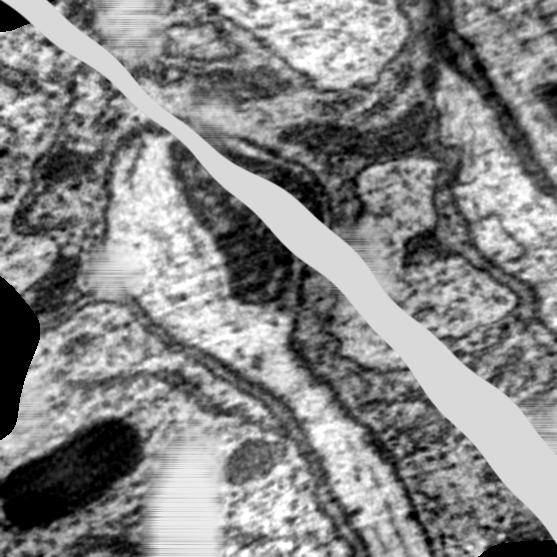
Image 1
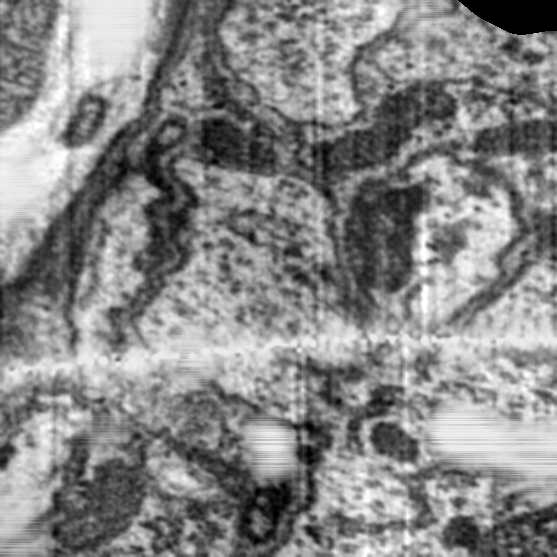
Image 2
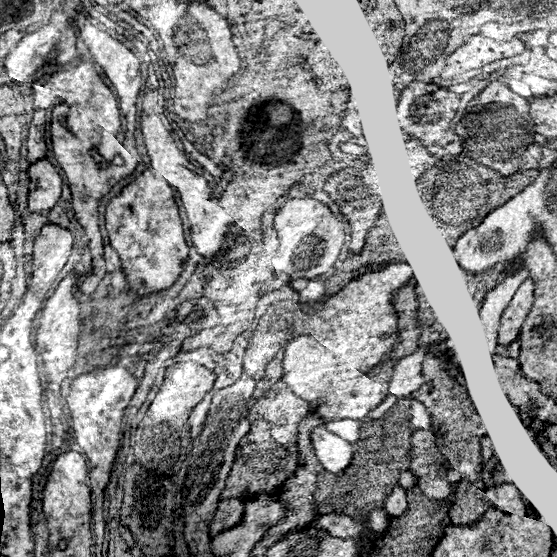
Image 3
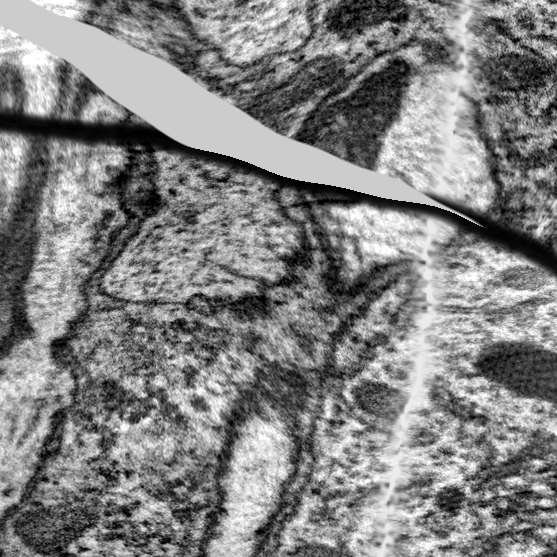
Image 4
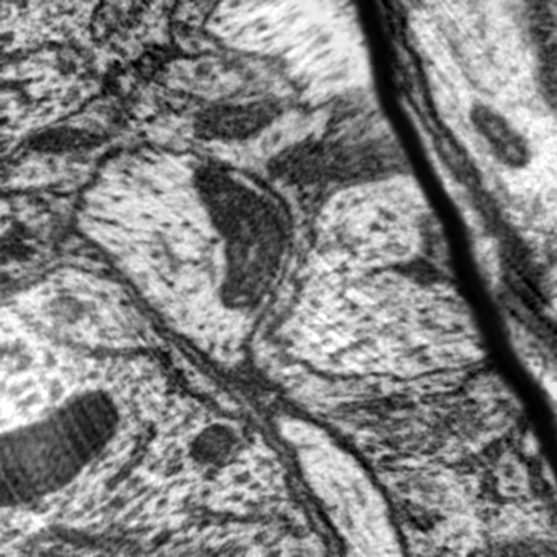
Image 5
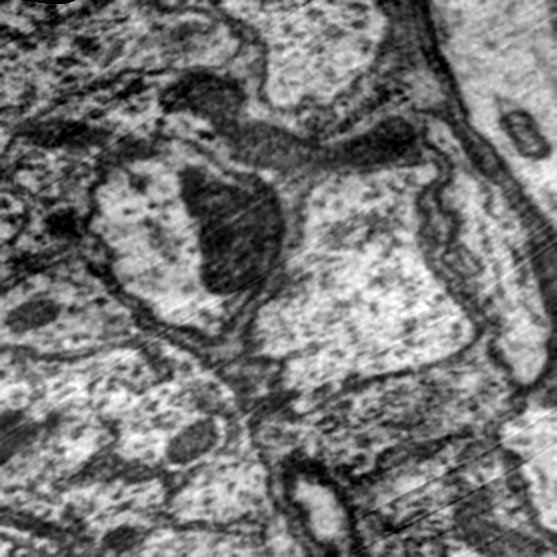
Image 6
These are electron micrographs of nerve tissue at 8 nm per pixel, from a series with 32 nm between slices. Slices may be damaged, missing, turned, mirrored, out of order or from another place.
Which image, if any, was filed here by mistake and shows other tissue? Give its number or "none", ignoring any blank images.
3

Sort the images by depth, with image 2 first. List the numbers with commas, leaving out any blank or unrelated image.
2, 6, 4, 5, 1

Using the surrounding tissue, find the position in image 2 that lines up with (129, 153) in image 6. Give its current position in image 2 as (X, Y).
(485, 155)

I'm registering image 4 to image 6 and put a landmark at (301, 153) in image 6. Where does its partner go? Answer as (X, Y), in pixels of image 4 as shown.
(279, 99)

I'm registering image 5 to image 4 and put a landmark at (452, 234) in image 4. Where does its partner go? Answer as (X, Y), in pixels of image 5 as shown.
(130, 275)

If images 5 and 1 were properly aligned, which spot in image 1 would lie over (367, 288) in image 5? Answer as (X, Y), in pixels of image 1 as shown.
(411, 260)

